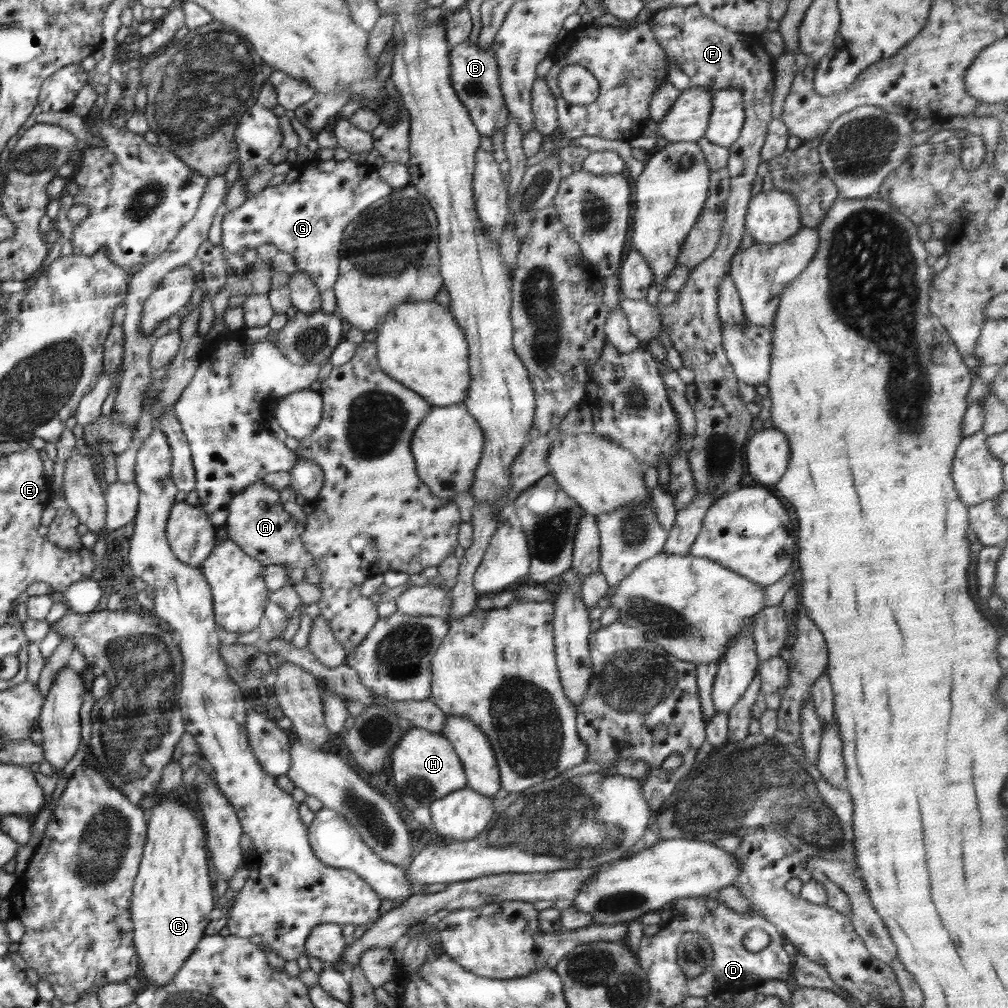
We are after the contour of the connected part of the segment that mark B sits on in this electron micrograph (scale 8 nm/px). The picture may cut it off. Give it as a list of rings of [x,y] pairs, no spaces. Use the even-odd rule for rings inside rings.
[[[464,39],[451,50],[450,79],[452,79],[452,87],[468,109],[478,132],[491,139],[496,132],[504,133],[510,113],[504,102],[498,78],[498,62],[491,47],[481,48],[478,41],[469,42],[469,39]]]

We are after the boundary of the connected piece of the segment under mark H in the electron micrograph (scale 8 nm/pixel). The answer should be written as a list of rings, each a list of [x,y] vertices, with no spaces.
[[[411,727],[408,732],[403,733],[391,756],[396,790],[405,812],[412,813],[420,805],[429,807],[442,796],[467,787],[464,765],[452,743],[441,734],[431,733],[420,727]]]

